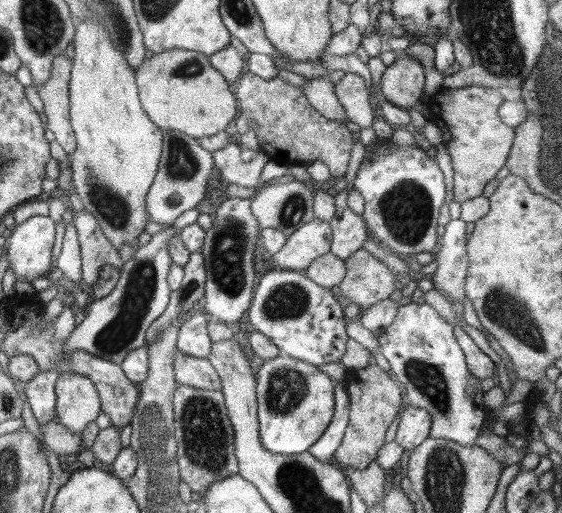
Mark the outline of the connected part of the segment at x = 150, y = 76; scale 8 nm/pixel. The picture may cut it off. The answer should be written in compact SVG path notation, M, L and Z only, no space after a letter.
M173 48L145 58L135 70L135 79L142 108L150 120L162 130L179 130L196 139L212 136L224 131L239 112L233 86L211 65L209 57L193 50Z

